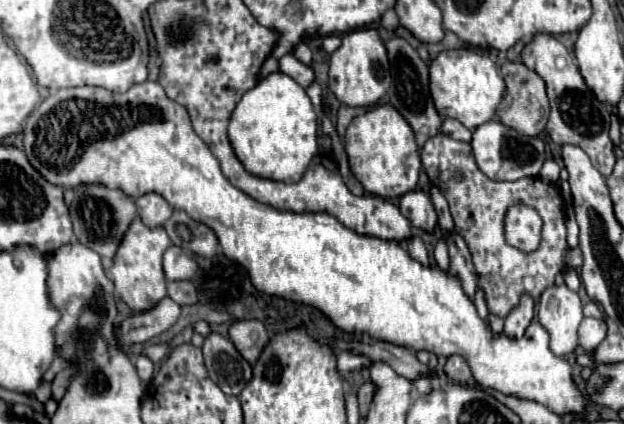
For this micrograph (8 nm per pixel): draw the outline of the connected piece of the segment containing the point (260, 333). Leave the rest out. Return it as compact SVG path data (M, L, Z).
M237 320L237 322L233 322L229 328L229 338L249 364L257 362L263 346L269 340L267 330L259 320Z

